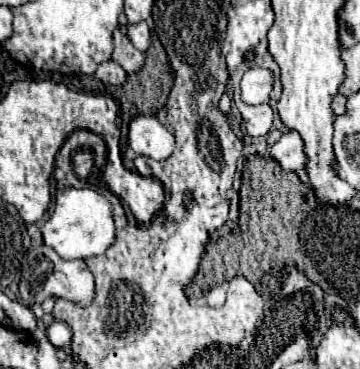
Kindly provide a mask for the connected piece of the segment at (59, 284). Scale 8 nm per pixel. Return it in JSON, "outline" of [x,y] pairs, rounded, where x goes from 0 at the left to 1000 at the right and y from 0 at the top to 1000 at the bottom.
{"outline":[[[114,664],[108,675],[86,675],[69,702],[69,734],[58,751],[58,805],[75,821],[119,821],[136,799],[214,816],[225,827],[253,821],[264,789],[258,789],[258,745],[236,724],[231,707],[181,707],[169,702],[147,675]]]}

